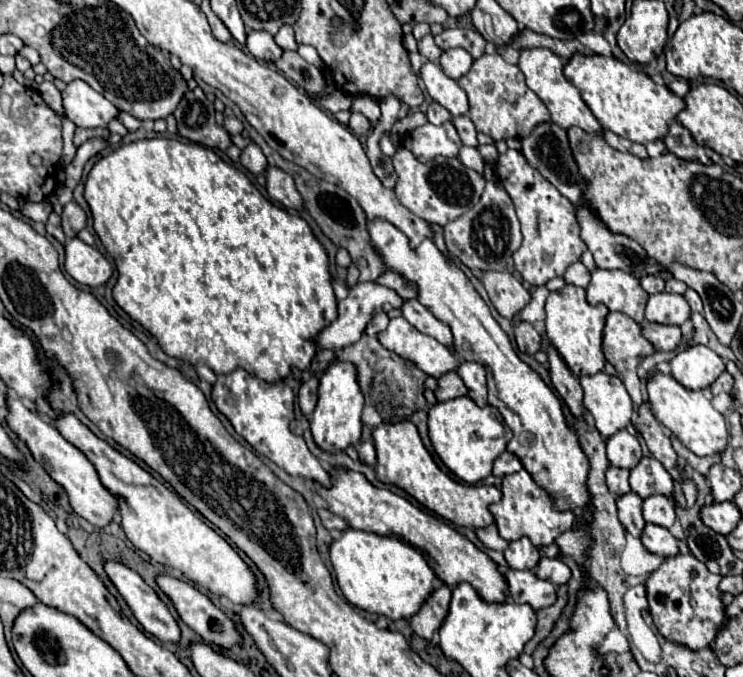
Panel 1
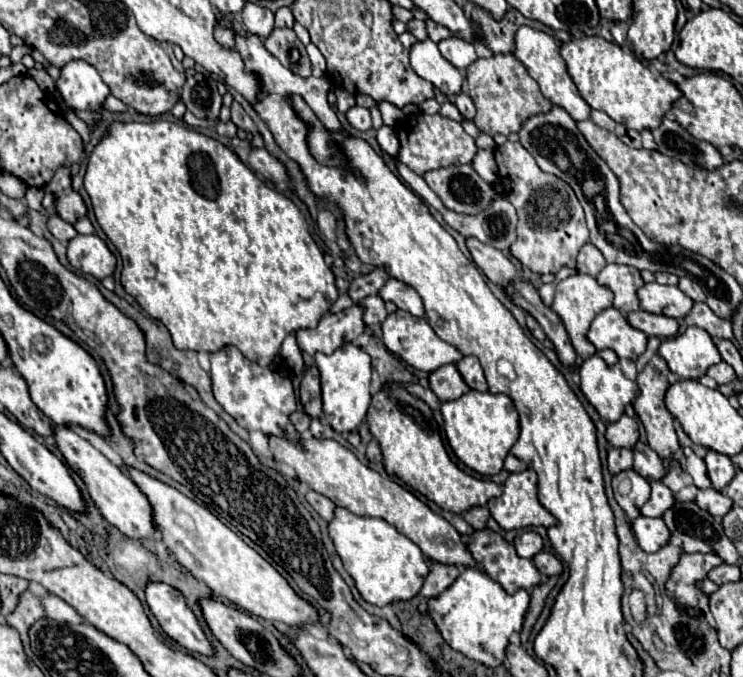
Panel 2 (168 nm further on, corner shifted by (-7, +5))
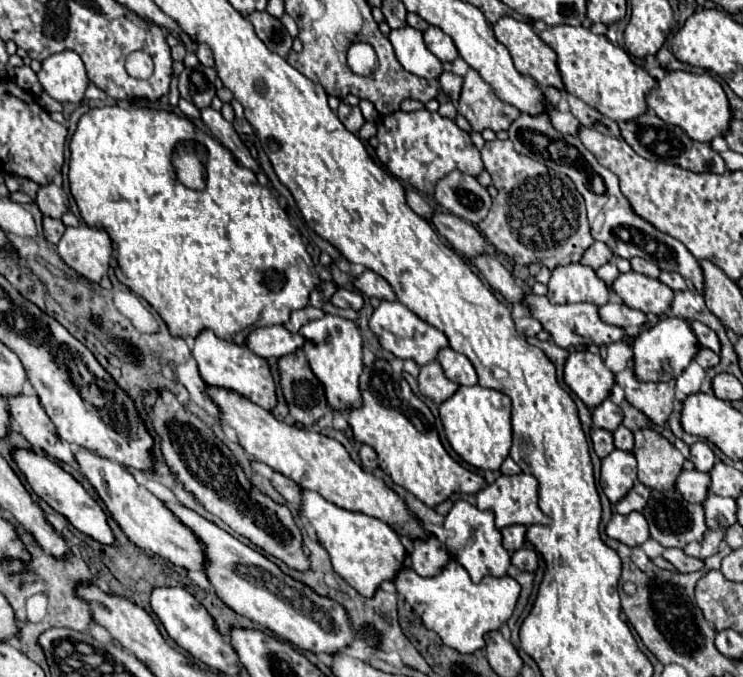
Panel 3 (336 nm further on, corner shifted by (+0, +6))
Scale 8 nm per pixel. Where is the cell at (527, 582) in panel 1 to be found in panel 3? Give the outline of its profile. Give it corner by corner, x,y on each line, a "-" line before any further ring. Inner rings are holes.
459,499
453,503
443,523
443,529
447,531
447,551
467,569
473,583
481,581
485,575
503,577
507,575
507,569
511,565
511,555
501,545
501,533
497,531
493,519
493,511
479,511
475,505

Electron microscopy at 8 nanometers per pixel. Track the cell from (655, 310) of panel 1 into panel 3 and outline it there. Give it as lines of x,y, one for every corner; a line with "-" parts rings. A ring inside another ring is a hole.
635,271
621,273
613,281
611,289
621,297
627,307
653,315
663,315
673,299
673,291
659,279
651,279

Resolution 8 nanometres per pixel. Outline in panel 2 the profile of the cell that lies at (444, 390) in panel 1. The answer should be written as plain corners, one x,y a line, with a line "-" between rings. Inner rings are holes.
446,364
434,370
430,374
430,388
442,402
456,400
470,390
454,364

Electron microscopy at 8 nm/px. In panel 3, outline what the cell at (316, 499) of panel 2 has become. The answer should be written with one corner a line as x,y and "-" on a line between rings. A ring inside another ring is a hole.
273,473
271,483
273,483
273,487
275,487
289,503
299,503
299,491
301,491
301,487
299,487
295,481
287,479
287,477
281,475
281,473

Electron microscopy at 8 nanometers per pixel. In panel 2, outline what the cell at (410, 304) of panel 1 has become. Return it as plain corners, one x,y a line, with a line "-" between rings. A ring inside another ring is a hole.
390,278
386,282
386,286
380,290
378,294
384,300
392,300
400,310
410,312
416,318
426,318
426,310
424,310
424,302
418,296
418,292
414,288
410,288
408,284

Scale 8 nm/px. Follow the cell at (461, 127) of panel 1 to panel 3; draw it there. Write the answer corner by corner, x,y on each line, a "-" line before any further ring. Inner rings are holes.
443,71
439,75
439,83
441,83
441,89
445,95
449,95
449,99
453,103
457,103
457,97
461,93
461,85
463,85
463,77
461,75
455,75
451,71

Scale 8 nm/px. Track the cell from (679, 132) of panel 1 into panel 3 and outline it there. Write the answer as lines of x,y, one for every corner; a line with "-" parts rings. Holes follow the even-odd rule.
643,113
633,121
627,121
621,125
621,137
623,141
627,141
633,151
649,161
659,161
659,163
671,163
671,165
679,165
683,169
695,171
695,173
725,173
725,161
723,157
711,149
709,143
699,143
687,137
687,133
681,127
673,127
667,125
665,121
661,121
655,113

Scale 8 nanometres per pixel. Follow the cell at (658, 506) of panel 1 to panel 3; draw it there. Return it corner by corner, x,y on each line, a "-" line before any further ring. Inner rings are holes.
635,481
635,485
629,489
629,493
615,503
615,511
621,515
627,515
631,511
641,511
645,507
649,499
649,489
645,489
645,485
641,485
639,481

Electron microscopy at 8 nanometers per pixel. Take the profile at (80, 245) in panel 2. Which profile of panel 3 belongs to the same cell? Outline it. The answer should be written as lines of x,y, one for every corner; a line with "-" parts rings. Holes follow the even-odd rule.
81,223
79,227
67,227
57,251
61,259
81,277
99,283
109,269
113,245
105,231
91,229
89,225

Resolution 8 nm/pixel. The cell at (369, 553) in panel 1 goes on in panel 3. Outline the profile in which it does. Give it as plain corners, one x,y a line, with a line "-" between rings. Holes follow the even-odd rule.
301,489
301,515
311,523
319,543
327,549
333,569
363,597
373,597
379,585
393,579
407,557
399,535
377,517
341,509
325,501
319,493

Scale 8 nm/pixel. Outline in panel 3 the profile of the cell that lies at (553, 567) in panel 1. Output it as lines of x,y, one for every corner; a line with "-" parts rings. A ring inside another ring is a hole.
523,547
511,555
511,565
517,567
519,571
535,571
539,565
539,559
537,559
537,553
533,549

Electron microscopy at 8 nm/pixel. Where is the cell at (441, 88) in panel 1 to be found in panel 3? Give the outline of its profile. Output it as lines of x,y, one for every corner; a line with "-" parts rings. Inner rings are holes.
401,27
401,29
391,29
387,35
399,63
413,75
425,77
425,79
437,79
443,71
441,61
425,47
423,33
413,27

